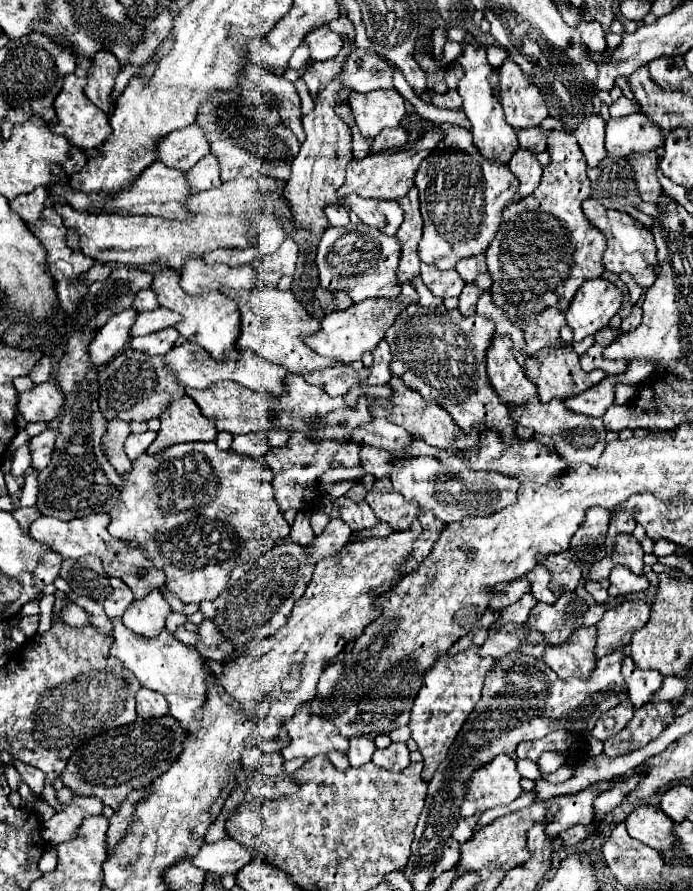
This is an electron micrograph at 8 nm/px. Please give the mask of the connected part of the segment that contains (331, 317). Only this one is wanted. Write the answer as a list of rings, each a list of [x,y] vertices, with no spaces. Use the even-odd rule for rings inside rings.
[[[403,283],[401,295],[397,299],[391,299],[391,301],[389,299],[367,299],[363,303],[353,305],[347,311],[329,313],[321,319],[321,329],[313,335],[303,335],[303,339],[305,339],[305,343],[309,343],[309,347],[313,351],[317,351],[317,355],[335,359],[339,365],[349,365],[353,361],[361,361],[361,355],[365,351],[373,351],[377,347],[377,343],[385,337],[385,331],[393,325],[397,315],[409,303],[417,303],[417,293],[411,283]]]

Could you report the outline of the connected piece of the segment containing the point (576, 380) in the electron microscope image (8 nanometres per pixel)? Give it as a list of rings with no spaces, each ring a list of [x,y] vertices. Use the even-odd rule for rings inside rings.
[[[557,347],[557,351],[545,351],[545,355],[533,355],[525,363],[525,371],[527,371],[527,377],[537,385],[539,399],[543,403],[551,401],[553,397],[567,399],[577,393],[583,393],[583,391],[591,389],[593,385],[597,385],[605,377],[603,371],[591,371],[591,373],[581,371],[579,355],[573,351],[573,347]]]

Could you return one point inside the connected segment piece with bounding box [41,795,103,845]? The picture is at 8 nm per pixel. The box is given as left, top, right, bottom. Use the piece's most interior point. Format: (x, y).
(63, 826)

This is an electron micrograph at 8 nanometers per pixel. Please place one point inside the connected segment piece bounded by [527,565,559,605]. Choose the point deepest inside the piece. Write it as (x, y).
(539, 578)

